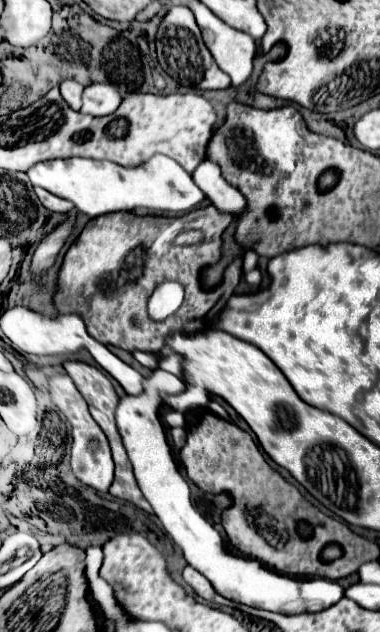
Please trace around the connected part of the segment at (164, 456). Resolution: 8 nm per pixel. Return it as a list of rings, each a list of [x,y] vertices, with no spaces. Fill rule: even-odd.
[[[155,370],[153,376],[145,382],[145,392],[139,396],[125,396],[117,406],[117,428],[123,438],[123,446],[133,464],[133,472],[137,474],[137,484],[143,496],[153,506],[153,512],[161,520],[165,532],[173,538],[173,542],[183,550],[185,560],[197,572],[201,572],[213,588],[223,596],[235,602],[271,610],[279,614],[303,614],[303,612],[319,612],[333,606],[339,598],[343,598],[343,588],[327,578],[291,578],[271,572],[261,566],[259,560],[233,556],[223,550],[219,532],[195,510],[191,502],[189,484],[179,474],[171,448],[167,444],[167,436],[163,424],[159,420],[159,406],[163,394],[177,394],[185,390],[185,382],[179,376],[173,376],[165,370]]]

